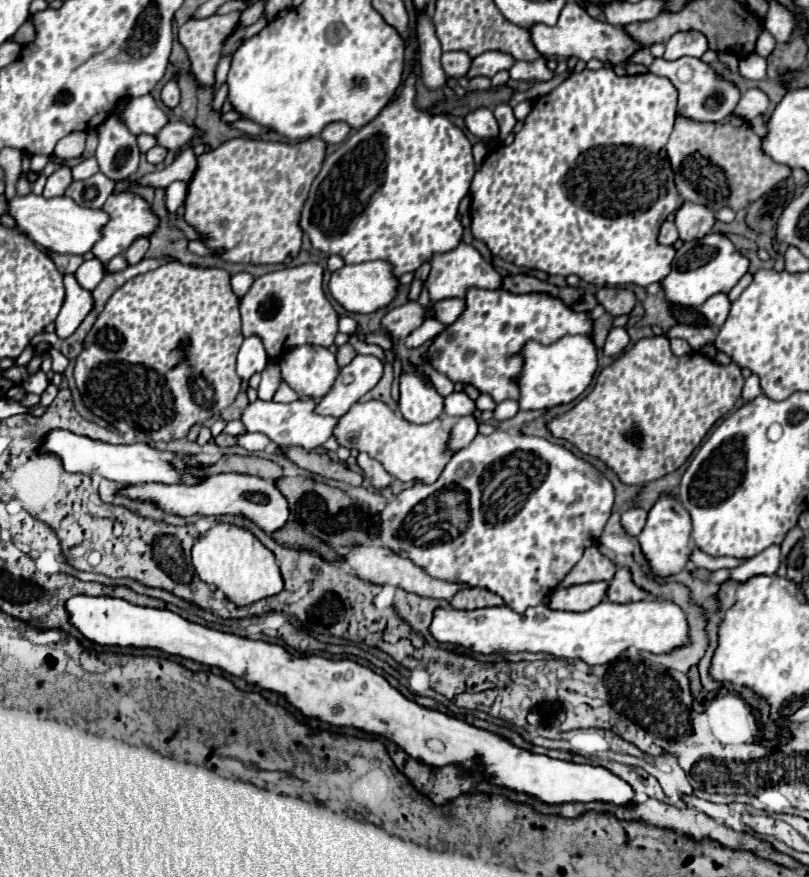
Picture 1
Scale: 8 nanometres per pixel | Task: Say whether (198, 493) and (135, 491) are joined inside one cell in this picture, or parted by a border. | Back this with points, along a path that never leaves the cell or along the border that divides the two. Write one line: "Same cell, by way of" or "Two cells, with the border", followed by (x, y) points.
Same cell, by way of (169, 494)

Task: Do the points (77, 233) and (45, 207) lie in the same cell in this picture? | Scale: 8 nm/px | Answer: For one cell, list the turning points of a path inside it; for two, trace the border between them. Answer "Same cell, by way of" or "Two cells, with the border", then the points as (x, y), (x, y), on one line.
Same cell, by way of (64, 217)

